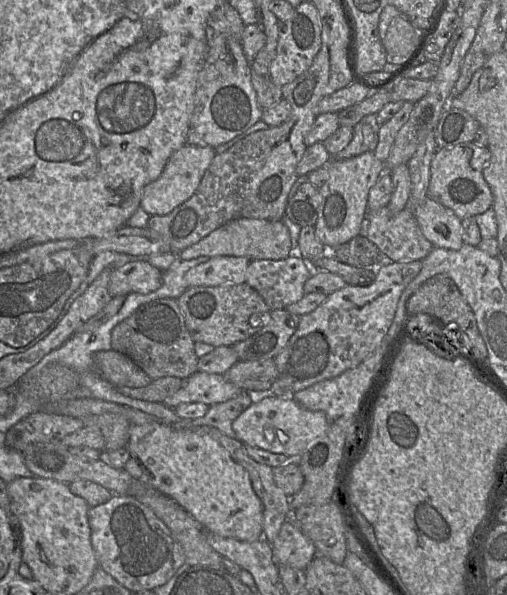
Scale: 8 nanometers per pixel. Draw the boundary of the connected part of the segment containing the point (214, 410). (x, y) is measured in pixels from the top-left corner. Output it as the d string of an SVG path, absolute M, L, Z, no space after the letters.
M242 391L238 396L226 402L209 406L208 412L201 418L193 419L193 425L207 425L220 430L230 438L236 439L233 421L253 403L248 392Z

